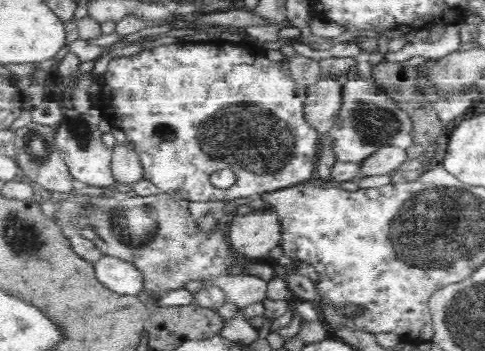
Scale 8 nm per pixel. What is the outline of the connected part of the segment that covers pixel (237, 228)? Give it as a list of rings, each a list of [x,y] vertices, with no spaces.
[[[263,206],[259,210],[254,210],[248,215],[232,215],[230,219],[231,231],[229,231],[229,237],[231,246],[237,251],[237,253],[243,255],[249,260],[263,260],[264,256],[275,249],[280,247],[282,240],[281,235],[284,233],[284,225],[280,215],[270,206]]]

